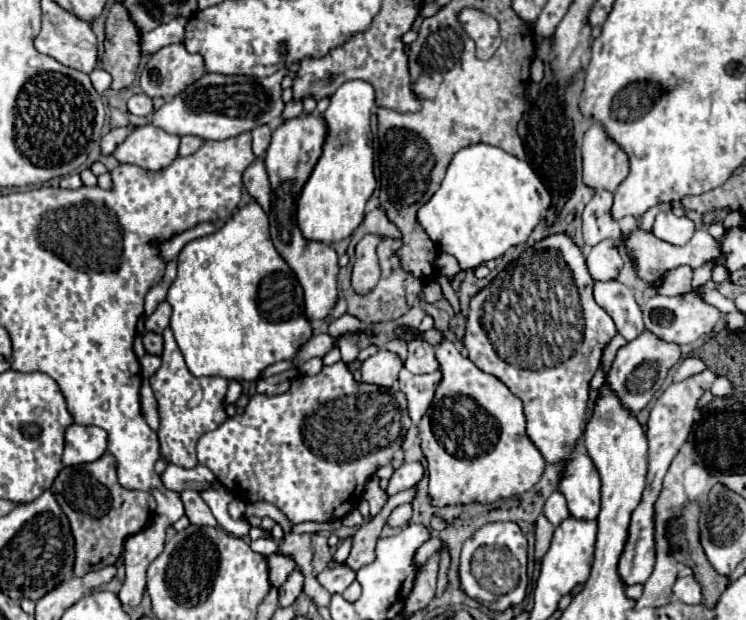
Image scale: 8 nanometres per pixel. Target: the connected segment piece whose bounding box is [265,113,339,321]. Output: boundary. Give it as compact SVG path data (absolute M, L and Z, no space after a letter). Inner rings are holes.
M313 113L299 115L299 117L283 121L273 131L271 145L267 147L267 153L265 153L265 167L271 181L271 211L269 211L271 239L275 243L275 249L289 263L289 267L293 269L293 273L297 275L303 287L305 317L309 321L325 319L339 299L339 289L337 289L339 257L335 249L325 243L307 241L301 235L301 231L297 231L297 221L295 221L299 191L307 183L313 167L317 165L321 157L325 137L327 137L327 123L321 115L313 115Z

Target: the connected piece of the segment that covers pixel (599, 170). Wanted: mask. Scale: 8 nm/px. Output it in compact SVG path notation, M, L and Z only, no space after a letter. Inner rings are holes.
M593 123L583 137L583 183L615 191L629 175L627 153L607 135L601 123Z

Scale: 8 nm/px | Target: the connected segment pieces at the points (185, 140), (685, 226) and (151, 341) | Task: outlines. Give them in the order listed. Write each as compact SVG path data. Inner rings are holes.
M187 135L187 137L181 137L181 145L179 145L179 155L185 157L185 155L191 155L195 153L199 147L201 147L201 139L199 137L193 137L193 135Z
M661 211L655 217L653 235L659 239L673 243L673 245L685 245L695 233L695 223L689 217L677 217L671 211Z
M147 331L147 333L143 335L143 347L145 347L145 351L151 353L151 355L161 355L161 351L163 351L163 339L161 339L161 335Z

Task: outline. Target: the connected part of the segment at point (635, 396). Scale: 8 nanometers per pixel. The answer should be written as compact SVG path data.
M645 329L641 335L637 335L633 341L627 341L627 345L623 345L617 351L613 367L607 375L607 383L621 397L623 405L633 415L637 415L651 401L651 397L655 397L655 393L661 389L669 369L673 365L677 365L679 359L681 359L681 349L677 343L667 343Z

